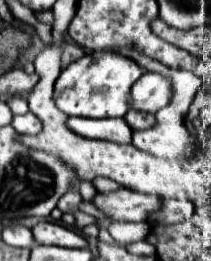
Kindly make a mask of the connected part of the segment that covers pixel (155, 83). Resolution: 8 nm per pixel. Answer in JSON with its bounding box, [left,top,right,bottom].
[133,72,171,112]

